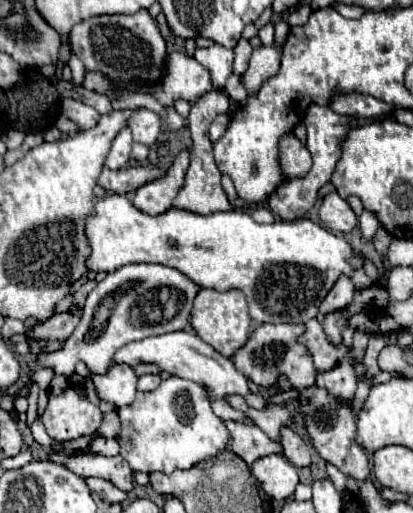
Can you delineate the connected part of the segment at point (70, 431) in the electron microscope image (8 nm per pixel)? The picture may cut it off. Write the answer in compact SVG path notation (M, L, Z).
M69 384L59 396L49 396L49 404L41 414L41 422L47 434L59 442L81 436L97 438L103 412L97 404L91 404L87 396L81 396L75 384Z

